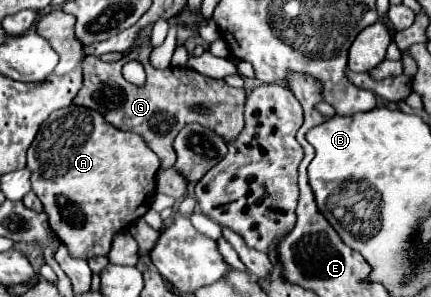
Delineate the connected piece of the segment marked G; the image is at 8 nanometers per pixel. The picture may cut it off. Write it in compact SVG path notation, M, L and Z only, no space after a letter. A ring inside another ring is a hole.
M151 41L127 51L119 61L105 63L99 57L85 57L83 59L83 87L75 95L73 103L85 105L89 109L97 109L105 115L105 119L123 131L139 133L151 151L157 153L161 159L161 167L175 165L175 151L173 139L187 123L197 121L207 125L225 141L233 141L243 129L243 105L245 105L245 91L229 87L223 79L205 77L187 67L167 67L155 69L149 61L149 53L153 51ZM129 59L139 59L145 65L147 81L143 87L137 87L121 75L121 67ZM195 107L205 107L207 113L195 111Z

